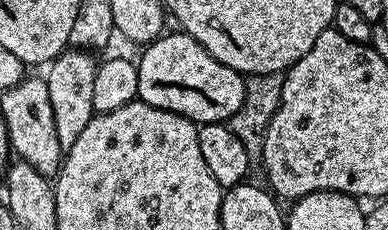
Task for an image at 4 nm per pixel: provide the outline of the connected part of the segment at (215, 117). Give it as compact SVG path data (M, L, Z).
M181 30L174 33L163 34L157 40L145 45L142 57L137 57L138 65L138 99L143 100L148 106L156 106L160 110L168 110L180 114L184 118L194 121L201 126L203 124L221 124L229 121L240 110L245 100L245 82L243 73L224 66L200 42L186 35Z

